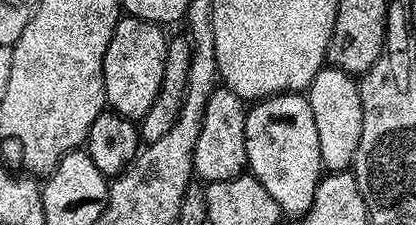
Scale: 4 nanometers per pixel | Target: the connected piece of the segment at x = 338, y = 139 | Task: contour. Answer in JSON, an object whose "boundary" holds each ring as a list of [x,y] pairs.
{"boundary":[[[325,66],[306,89],[306,99],[310,110],[314,110],[314,122],[318,126],[321,165],[328,172],[351,169],[352,159],[358,150],[358,138],[362,138],[362,98],[359,83],[347,72]]]}

